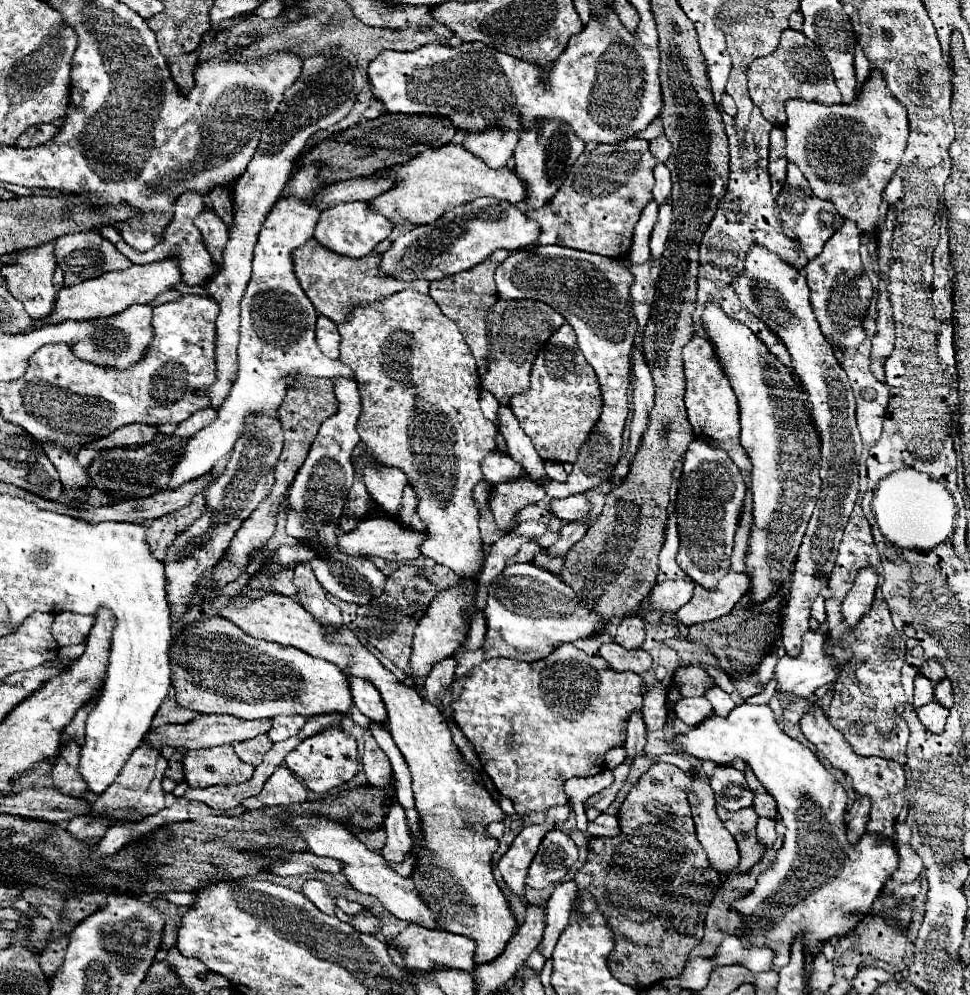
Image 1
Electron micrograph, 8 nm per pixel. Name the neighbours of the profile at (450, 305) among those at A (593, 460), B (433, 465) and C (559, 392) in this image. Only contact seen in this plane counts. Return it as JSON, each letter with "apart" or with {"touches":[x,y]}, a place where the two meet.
{"A":{"touches":[494,273]},"B":{"touches":[460,333]},"C":"apart"}

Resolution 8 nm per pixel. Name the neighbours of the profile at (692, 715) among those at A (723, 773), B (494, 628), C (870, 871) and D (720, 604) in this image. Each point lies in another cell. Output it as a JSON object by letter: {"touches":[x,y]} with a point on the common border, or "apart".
{"A":"apart","B":"apart","C":{"touches":[703,720]},"D":"apart"}

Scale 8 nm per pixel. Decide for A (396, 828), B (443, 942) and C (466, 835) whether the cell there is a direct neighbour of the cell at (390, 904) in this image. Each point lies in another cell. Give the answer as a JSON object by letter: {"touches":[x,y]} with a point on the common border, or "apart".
{"A":{"touches":[382,857]},"B":{"touches":[426,928]},"C":{"touches":[426,903]}}

